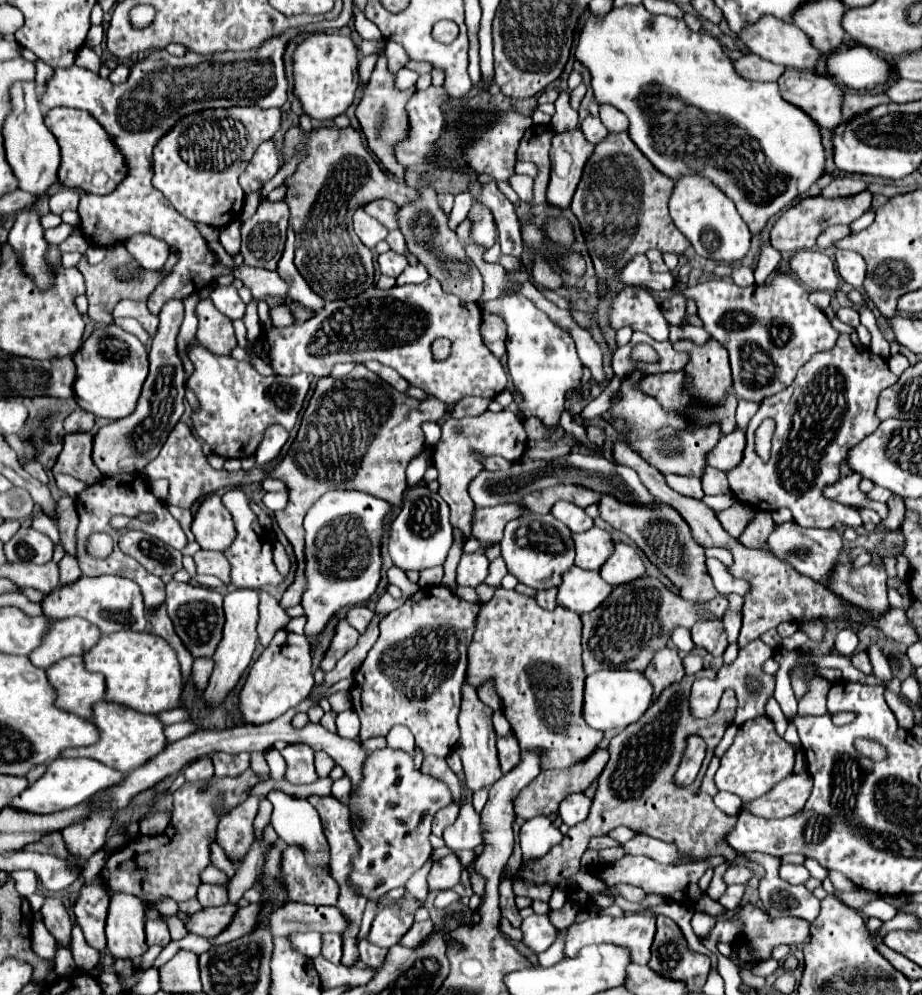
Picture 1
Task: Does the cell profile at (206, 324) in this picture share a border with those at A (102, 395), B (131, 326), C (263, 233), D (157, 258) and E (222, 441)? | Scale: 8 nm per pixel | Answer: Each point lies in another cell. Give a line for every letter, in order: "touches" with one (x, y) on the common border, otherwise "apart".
A: apart
B: apart
C: apart
D: apart
E: touches (212, 349)

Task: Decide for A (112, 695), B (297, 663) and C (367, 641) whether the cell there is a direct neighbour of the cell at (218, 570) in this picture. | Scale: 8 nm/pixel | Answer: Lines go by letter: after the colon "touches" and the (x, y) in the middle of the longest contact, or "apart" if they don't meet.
A: apart
B: apart
C: apart

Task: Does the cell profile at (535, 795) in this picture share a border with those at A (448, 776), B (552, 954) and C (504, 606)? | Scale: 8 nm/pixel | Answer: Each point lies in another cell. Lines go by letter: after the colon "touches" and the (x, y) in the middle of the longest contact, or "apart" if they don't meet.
A: apart
B: apart
C: touches (571, 767)

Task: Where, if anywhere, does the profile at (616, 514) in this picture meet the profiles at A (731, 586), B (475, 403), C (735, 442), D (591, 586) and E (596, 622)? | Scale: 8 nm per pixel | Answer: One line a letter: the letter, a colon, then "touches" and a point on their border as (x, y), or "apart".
A: touches (710, 576)
B: apart
C: apart
D: apart
E: touches (695, 601)

